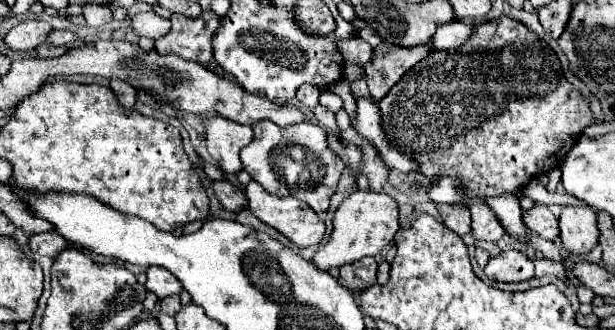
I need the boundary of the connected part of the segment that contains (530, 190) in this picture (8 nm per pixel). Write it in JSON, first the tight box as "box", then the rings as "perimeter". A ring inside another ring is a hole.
{"box":[523,181,581,206],"perimeter":[[[530,181],[526,187],[523,189],[523,195],[531,198],[535,203],[540,203],[544,205],[560,204],[562,206],[568,205],[581,205],[579,199],[571,197],[571,195],[549,193],[545,186],[543,186],[538,181]]]}

